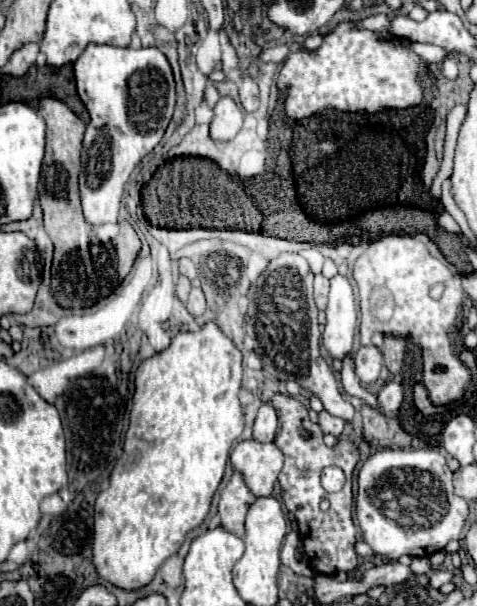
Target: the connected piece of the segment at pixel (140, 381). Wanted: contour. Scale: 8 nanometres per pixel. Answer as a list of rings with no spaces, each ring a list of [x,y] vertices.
[[[213,320],[197,332],[179,332],[169,348],[139,364],[123,454],[111,470],[109,488],[95,500],[93,564],[103,580],[125,590],[149,584],[157,568],[179,550],[185,534],[205,520],[231,446],[243,432],[243,406],[237,400],[241,376],[241,352]]]

